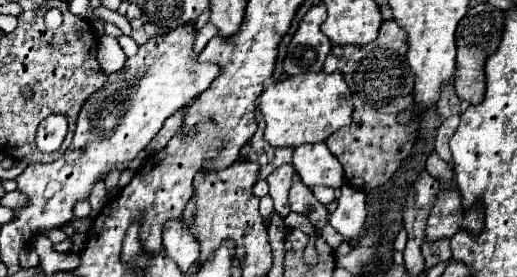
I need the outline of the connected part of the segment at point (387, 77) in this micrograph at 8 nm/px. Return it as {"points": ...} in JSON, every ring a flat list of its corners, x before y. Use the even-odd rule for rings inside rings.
{"points":[[385,21,381,25,379,37,369,45,335,45,327,55,325,71,339,71,353,95,355,111,353,123,335,131,325,143,329,151,339,159,345,171,347,185,371,191,391,179,397,171,399,163,409,155,415,135,419,129,419,119,415,117,409,125,397,121,401,111,409,111,415,107,413,85,415,77,407,63,407,33,395,23],[403,51,403,59,401,59]]}

